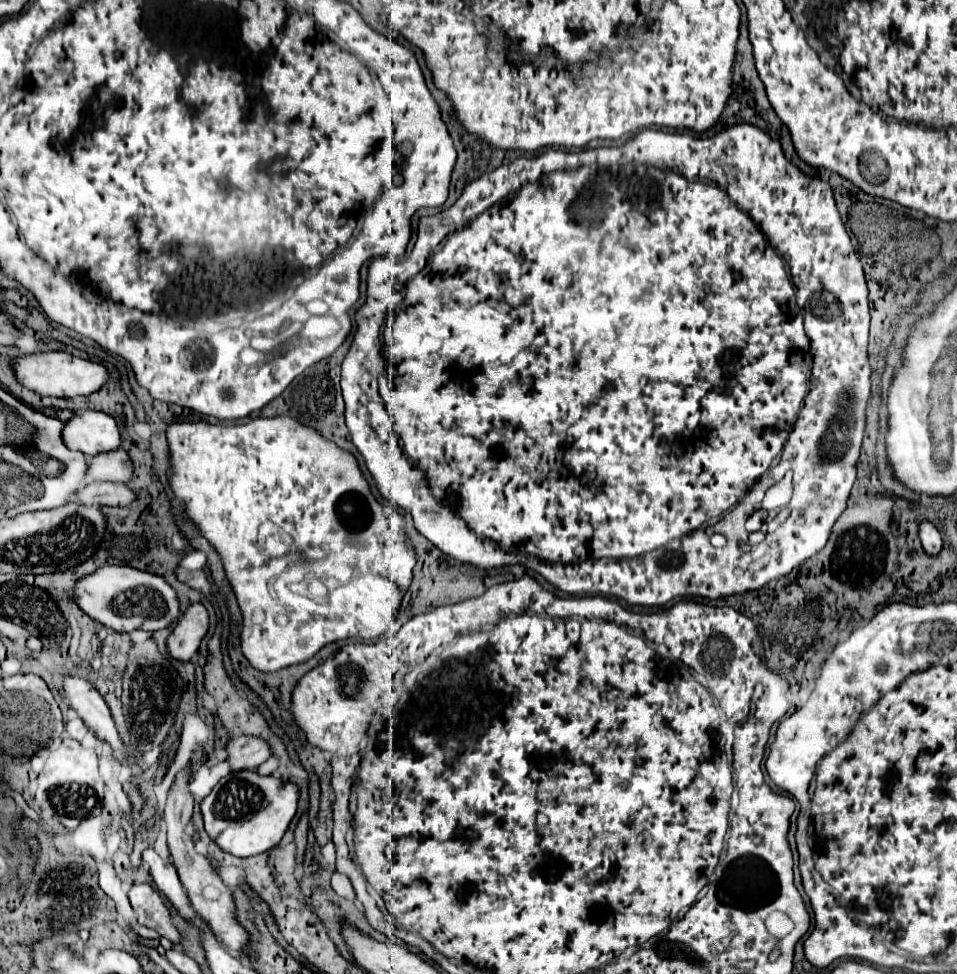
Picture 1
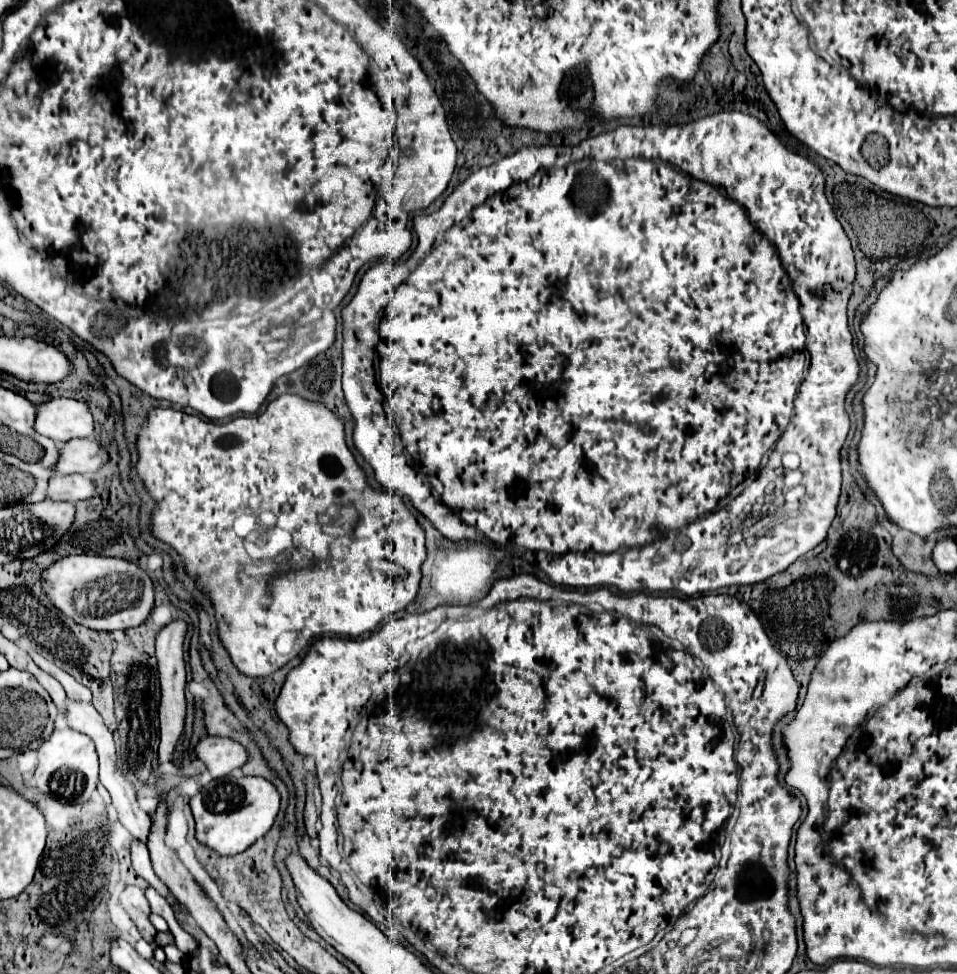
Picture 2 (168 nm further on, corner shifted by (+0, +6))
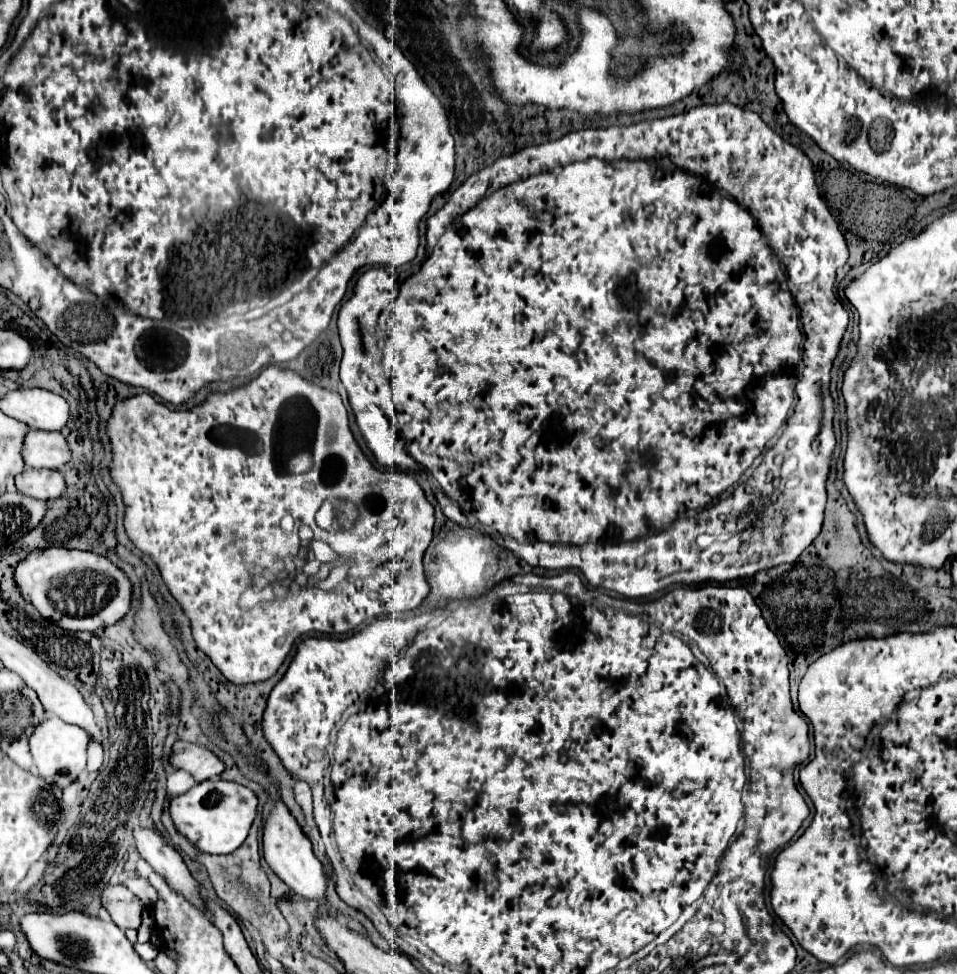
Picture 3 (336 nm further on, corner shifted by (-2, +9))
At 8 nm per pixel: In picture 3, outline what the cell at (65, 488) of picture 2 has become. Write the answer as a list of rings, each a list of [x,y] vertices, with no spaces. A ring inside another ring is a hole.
[[[25,469],[17,475],[15,487],[19,493],[35,499],[55,499],[65,491],[65,479],[59,471],[53,469]]]

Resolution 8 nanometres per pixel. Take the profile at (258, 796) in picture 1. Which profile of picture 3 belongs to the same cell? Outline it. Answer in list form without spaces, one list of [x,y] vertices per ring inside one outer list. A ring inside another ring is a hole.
[[[205,781],[179,795],[169,805],[175,829],[201,853],[233,853],[245,841],[249,827],[257,815],[257,797],[251,789],[231,781]]]

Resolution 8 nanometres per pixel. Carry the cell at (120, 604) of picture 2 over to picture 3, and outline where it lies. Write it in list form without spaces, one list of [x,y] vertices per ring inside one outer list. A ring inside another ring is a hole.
[[[65,547],[35,549],[17,563],[13,581],[23,599],[27,599],[41,617],[55,621],[65,631],[95,631],[113,625],[129,611],[131,583],[127,575],[109,559],[89,551]]]

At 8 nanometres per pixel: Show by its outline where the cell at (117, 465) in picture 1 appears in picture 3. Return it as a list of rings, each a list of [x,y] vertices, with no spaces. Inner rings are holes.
[[[29,429],[23,441],[23,461],[31,469],[57,469],[71,459],[67,441],[57,431]]]

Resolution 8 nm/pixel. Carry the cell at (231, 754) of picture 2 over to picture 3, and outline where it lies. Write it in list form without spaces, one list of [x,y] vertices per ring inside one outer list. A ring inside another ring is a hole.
[[[175,741],[171,747],[171,755],[169,755],[169,765],[173,769],[183,769],[189,775],[193,775],[193,779],[197,783],[207,781],[217,777],[225,765],[203,745],[197,743],[185,743],[185,741]]]

